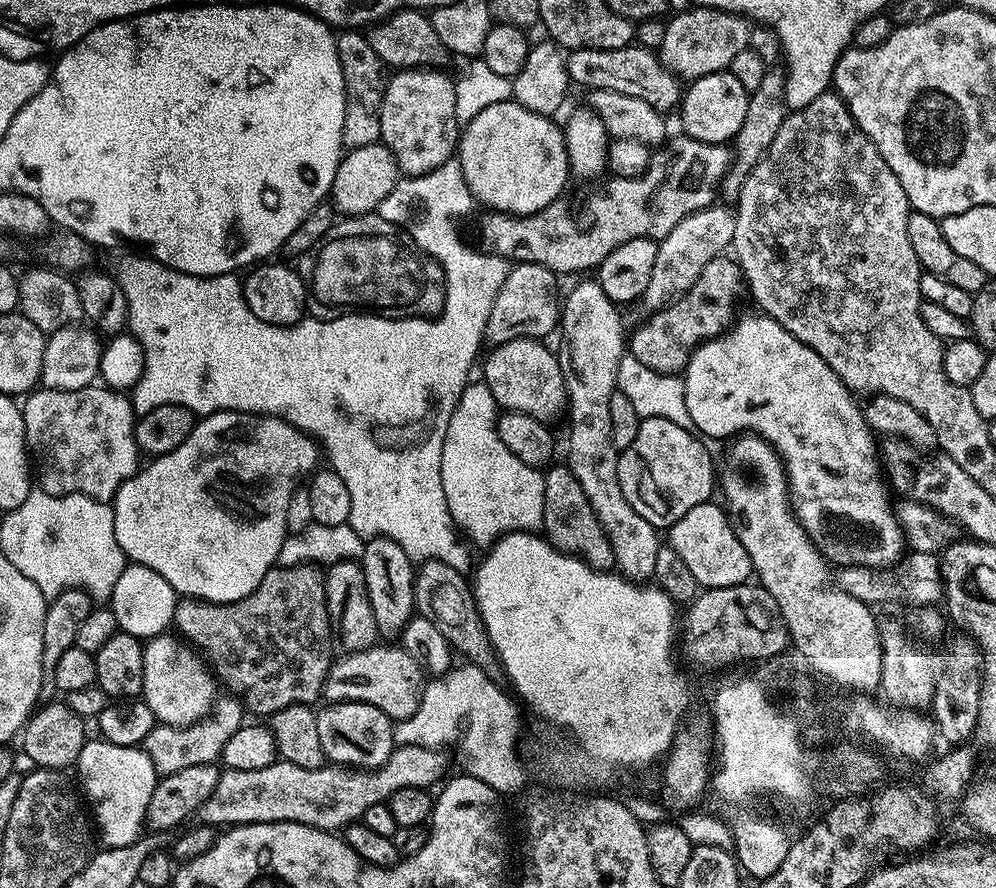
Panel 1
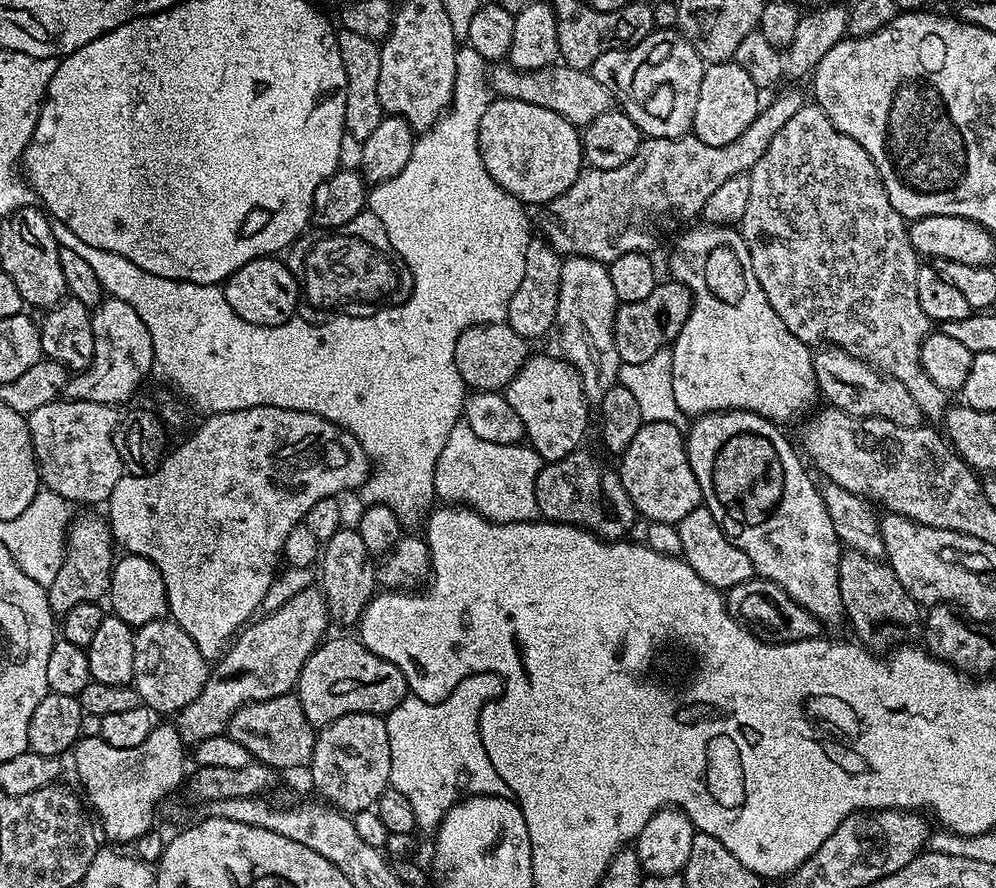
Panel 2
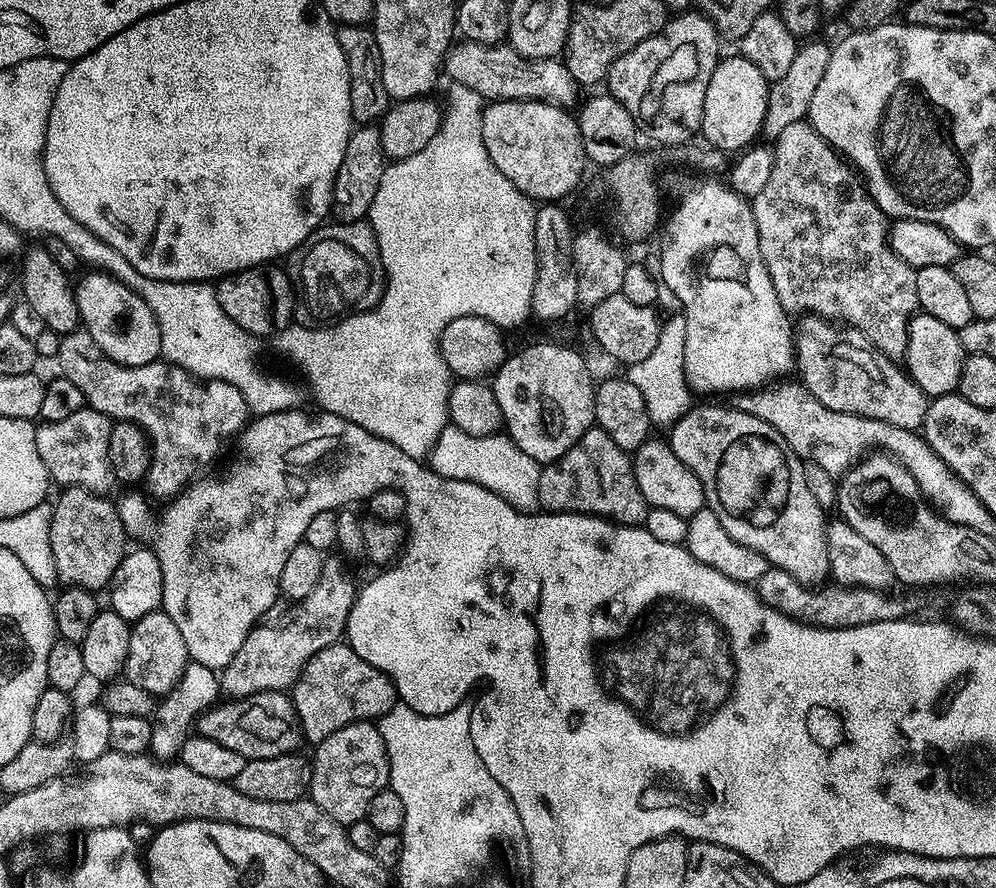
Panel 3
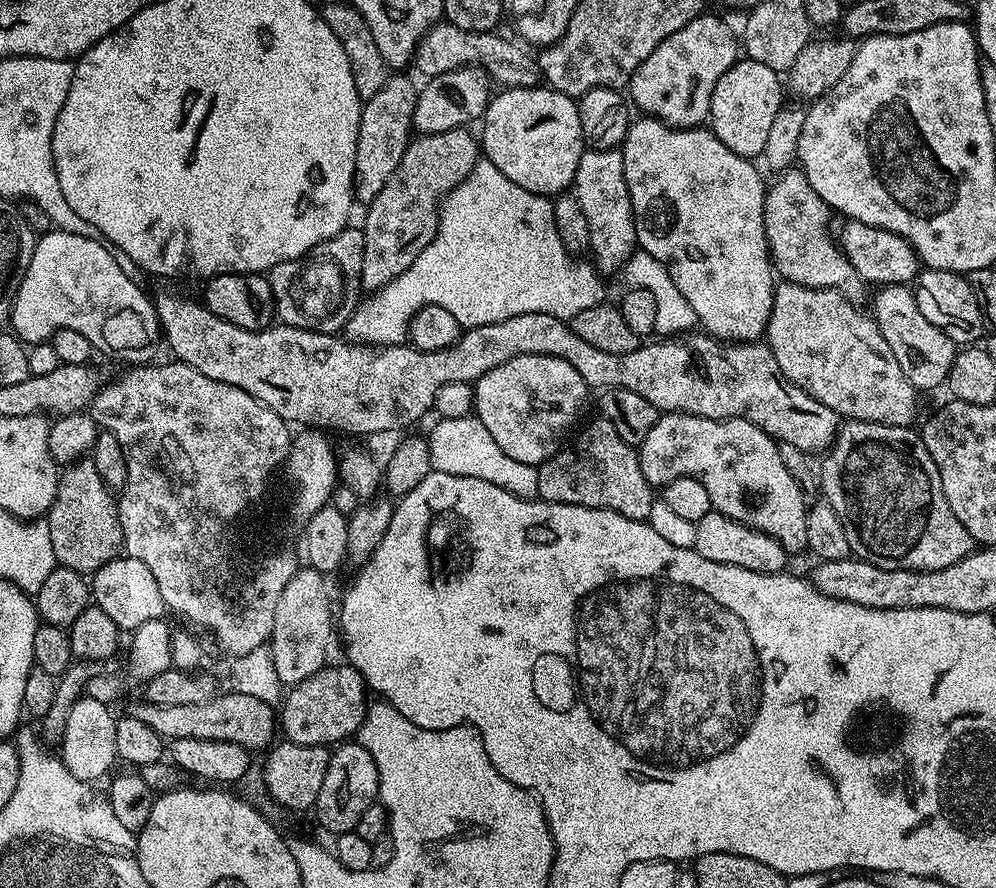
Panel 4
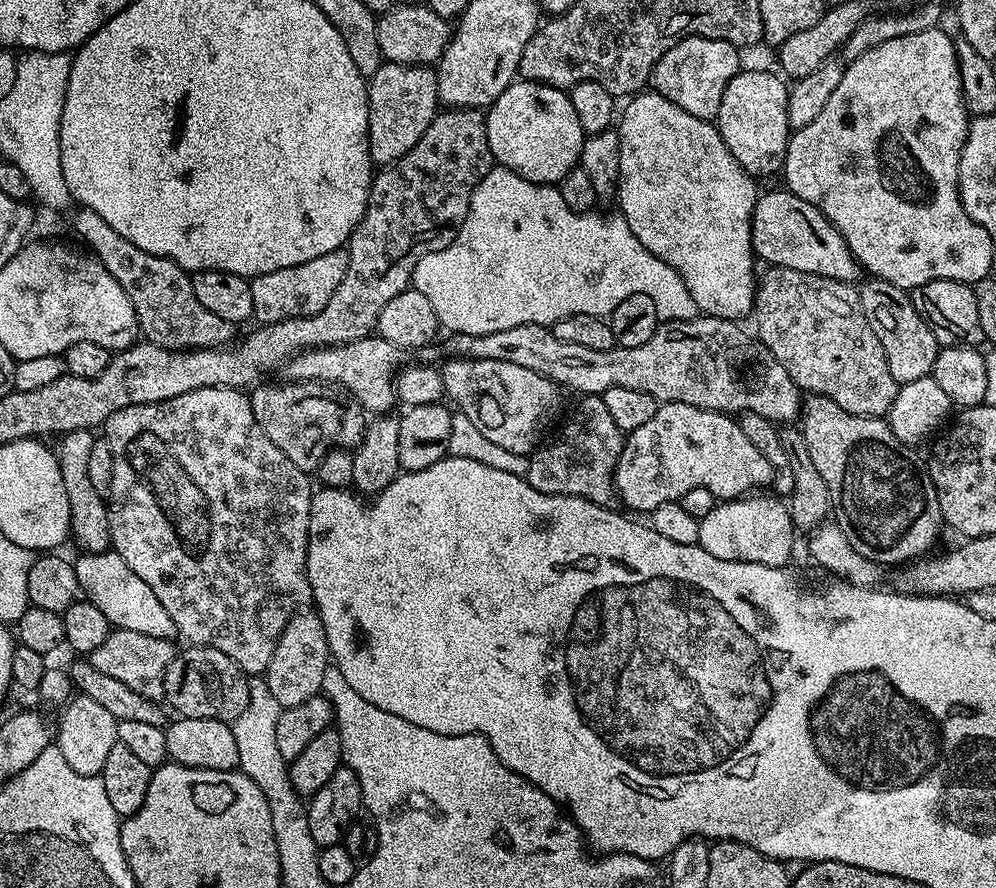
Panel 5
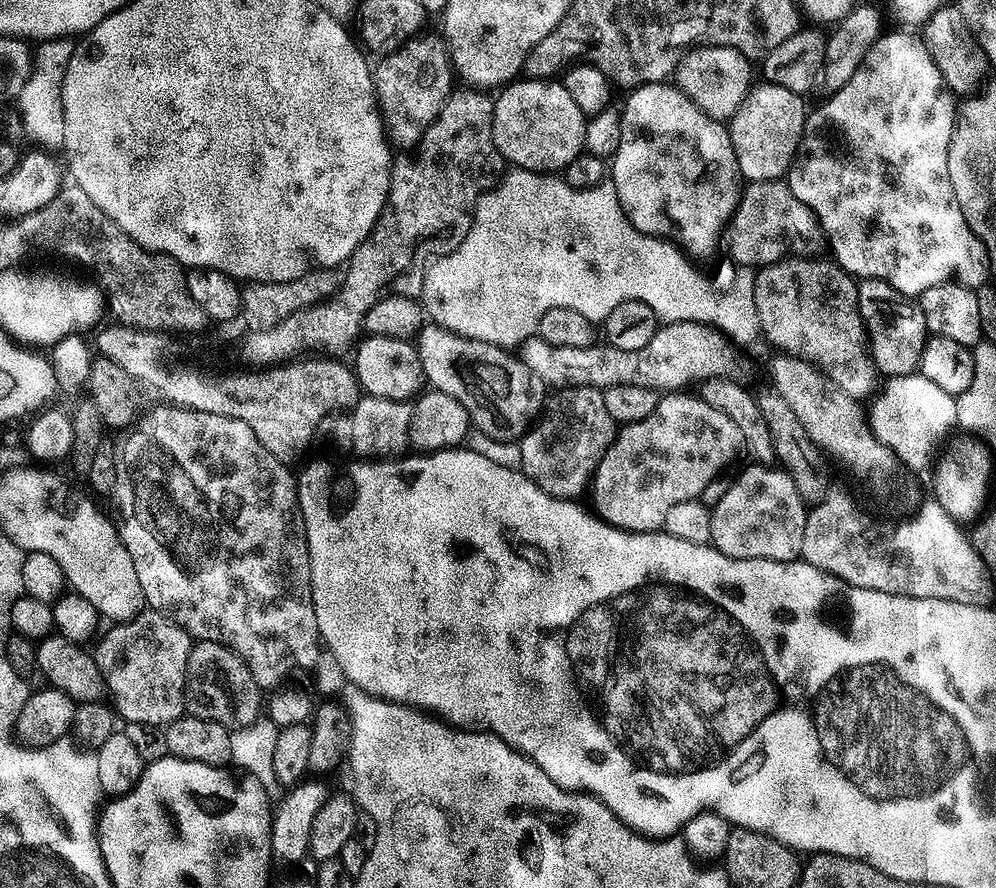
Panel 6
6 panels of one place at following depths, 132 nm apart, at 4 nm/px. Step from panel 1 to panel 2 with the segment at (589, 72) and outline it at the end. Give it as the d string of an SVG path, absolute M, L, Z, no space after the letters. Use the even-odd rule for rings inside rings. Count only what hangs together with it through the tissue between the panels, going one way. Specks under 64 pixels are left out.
M661 28L632 48L606 50L590 71L592 77L606 86L619 111L626 113L645 137L681 140L692 131L705 67L705 60L680 31Z

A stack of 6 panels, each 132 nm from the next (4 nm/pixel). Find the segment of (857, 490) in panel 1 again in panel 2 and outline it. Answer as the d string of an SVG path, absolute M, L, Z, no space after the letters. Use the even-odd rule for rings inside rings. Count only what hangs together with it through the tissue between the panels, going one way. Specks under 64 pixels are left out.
M697 223L689 232L684 232L676 240L672 248L672 257L668 260L668 268L672 271L671 279L678 284L684 284L692 292L692 312L686 318L682 330L676 335L670 345L672 354L672 385L674 386L674 402L678 402L678 410L685 417L695 418L705 416L707 412L753 412L773 422L780 420L796 420L815 400L818 400L816 375L814 374L813 349L802 343L790 330L786 330L786 322L774 314L774 306L770 306L770 298L766 298L766 290L758 286L758 277L754 274L754 266L750 262L750 250L746 250L744 236L735 227L727 224Z

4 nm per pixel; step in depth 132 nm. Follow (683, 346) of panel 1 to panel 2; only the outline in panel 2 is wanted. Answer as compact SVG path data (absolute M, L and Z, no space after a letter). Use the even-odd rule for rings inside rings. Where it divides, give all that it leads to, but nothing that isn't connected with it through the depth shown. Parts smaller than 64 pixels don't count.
M657 283L655 290L647 298L642 298L642 302L630 302L617 307L614 318L614 346L618 346L621 364L646 362L646 358L654 358L654 354L658 354L658 350L668 348L682 330L686 318L692 312L692 292L684 284L667 283Z

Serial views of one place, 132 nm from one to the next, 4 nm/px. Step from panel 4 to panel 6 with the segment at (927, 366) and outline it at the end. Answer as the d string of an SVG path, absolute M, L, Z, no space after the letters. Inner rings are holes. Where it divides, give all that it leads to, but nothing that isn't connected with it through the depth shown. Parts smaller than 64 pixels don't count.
M860 280L856 307L866 333L866 348L881 377L910 375L917 371L924 342L930 333L924 315L911 299L905 298L882 280Z

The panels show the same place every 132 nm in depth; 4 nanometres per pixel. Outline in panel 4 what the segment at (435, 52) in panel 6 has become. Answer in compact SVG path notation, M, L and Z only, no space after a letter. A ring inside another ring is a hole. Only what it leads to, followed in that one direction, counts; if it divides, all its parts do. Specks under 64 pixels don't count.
M404 74L389 75L388 81L374 94L374 98L363 101L360 110L360 129L358 130L358 146L356 147L356 182L354 185L354 196L361 205L367 206L376 197L378 190L386 186L390 174L398 170L398 162L402 162L402 154L406 154L409 140L413 139L414 129L412 126L412 115L416 105L417 85L412 85L404 77Z

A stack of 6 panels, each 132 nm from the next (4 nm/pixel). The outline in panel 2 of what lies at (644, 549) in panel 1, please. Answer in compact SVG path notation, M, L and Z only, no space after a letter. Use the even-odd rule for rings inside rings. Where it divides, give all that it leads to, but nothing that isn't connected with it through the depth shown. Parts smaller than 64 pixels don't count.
M569 256L562 261L562 278L558 286L558 310L556 311L555 331L560 331L560 348L563 359L575 368L580 376L582 390L589 402L599 402L606 398L606 390L620 379L620 355L618 346L614 346L614 318L618 301L614 294L614 285L610 282L607 265L585 256Z

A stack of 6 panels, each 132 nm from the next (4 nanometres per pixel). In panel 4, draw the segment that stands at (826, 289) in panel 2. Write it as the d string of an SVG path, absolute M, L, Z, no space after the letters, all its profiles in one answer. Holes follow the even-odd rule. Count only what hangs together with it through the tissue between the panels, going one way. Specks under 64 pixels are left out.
M788 170L779 177L776 185L764 194L764 233L768 239L768 250L775 271L780 272L790 284L801 284L811 288L834 288L849 298L866 287L856 267L840 250L839 243L828 233L830 209L810 186L806 174L799 170Z

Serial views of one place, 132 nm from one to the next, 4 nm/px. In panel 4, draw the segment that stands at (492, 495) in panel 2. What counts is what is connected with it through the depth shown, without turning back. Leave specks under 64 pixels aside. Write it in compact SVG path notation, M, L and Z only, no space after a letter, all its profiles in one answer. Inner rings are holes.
M473 414L462 418L440 418L435 421L432 433L427 433L426 439L430 450L430 462L433 469L455 476L469 476L470 478L482 478L482 482L490 482L494 486L502 486L515 496L521 496L524 500L531 500L538 490L538 467L527 465L510 458L494 442L493 435L486 430L486 426Z

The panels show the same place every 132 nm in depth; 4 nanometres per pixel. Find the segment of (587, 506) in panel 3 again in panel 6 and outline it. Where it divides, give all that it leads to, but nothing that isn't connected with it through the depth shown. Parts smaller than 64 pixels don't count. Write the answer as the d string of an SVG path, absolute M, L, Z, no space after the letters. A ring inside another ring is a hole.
M578 386L577 388L561 388L559 390L553 391L551 394L545 395L542 411L539 413L538 419L527 429L518 440L518 445L520 445L520 452L518 448L518 460L520 456L519 467L522 469L524 475L529 476L531 480L540 487L544 492L547 492L550 496L558 496L560 499L565 501L571 501L572 496L576 496L580 491L585 491L585 488L589 485L592 479L592 473L596 471L598 462L602 458L602 454L606 454L606 450L610 445L612 445L612 439L616 436L618 431L618 425L614 418L610 418L610 413L606 410L606 402L604 401L604 393L601 389L591 388L590 386ZM552 432L564 432L556 441L552 444Z

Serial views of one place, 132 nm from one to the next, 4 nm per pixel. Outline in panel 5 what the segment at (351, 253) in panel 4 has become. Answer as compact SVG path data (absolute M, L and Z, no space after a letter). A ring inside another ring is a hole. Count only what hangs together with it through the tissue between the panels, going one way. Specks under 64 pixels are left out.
M341 250L322 254L322 258L310 258L310 262L302 262L298 266L286 266L270 274L251 277L250 295L254 298L252 315L255 323L263 326L277 324L286 318L317 316L330 298L334 298L334 290L338 290L338 282L346 278L347 269L348 253Z

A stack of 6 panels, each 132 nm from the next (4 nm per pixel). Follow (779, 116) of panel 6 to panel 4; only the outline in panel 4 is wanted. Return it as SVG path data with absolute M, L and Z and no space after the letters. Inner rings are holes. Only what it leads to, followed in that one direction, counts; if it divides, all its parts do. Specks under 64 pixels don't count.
M747 58L737 59L730 66L730 70L726 70L722 78L718 78L718 86L714 86L708 111L710 131L727 148L734 150L734 154L749 158L763 157L766 138L770 135L770 125L786 104L784 92L786 96L781 73L770 70L770 66L762 66L762 62Z

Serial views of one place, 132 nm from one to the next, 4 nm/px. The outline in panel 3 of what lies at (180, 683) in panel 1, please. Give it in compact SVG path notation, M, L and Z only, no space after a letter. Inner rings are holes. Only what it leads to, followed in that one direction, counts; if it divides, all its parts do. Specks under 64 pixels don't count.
M163 610L144 615L142 619L133 623L130 649L123 671L127 683L141 686L155 696L168 695L175 689L189 662L182 634L179 633L178 626L174 625L173 619Z

